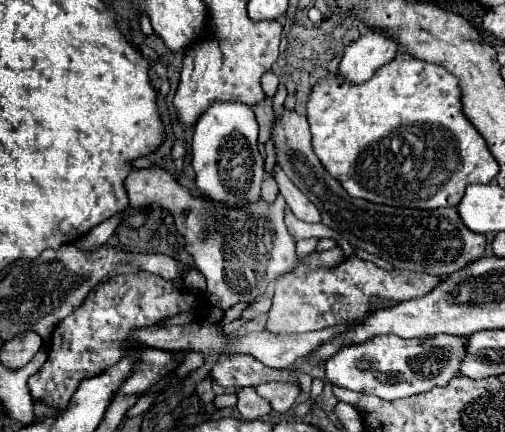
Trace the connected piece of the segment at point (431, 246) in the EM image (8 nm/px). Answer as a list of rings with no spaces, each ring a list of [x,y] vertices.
[[[285,110],[283,118],[275,122],[273,138],[277,162],[281,164],[289,180],[319,208],[321,222],[333,228],[349,244],[373,256],[379,256],[381,260],[393,264],[395,268],[437,276],[449,276],[483,254],[485,236],[471,232],[463,224],[455,208],[437,208],[437,210],[393,208],[365,202],[363,198],[353,198],[345,194],[345,190],[341,190],[341,184],[335,178],[329,178],[329,172],[321,166],[319,158],[313,154],[311,132],[305,116]]]

